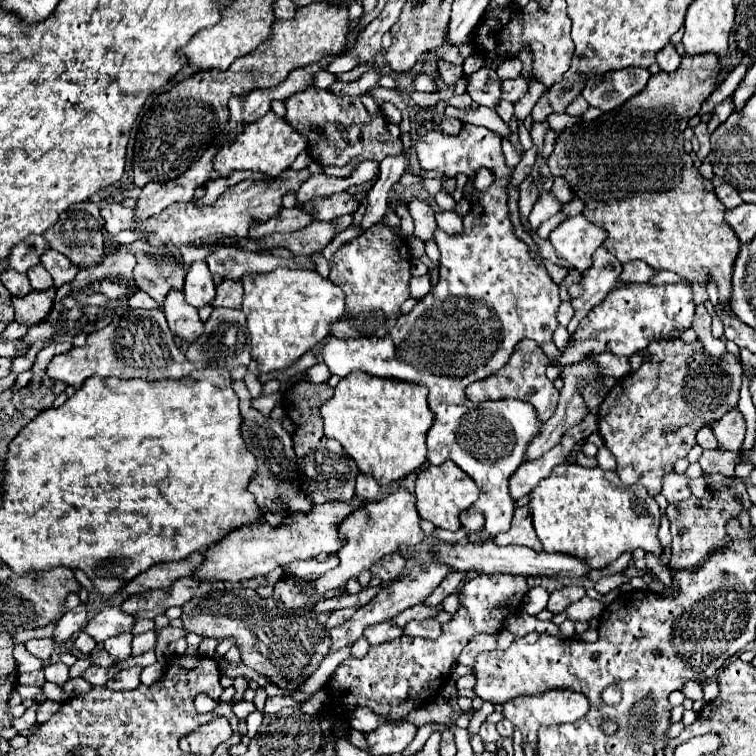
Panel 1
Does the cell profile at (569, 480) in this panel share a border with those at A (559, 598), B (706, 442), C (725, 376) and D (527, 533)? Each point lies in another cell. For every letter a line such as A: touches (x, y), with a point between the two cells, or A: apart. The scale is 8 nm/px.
A: apart
B: apart
C: touches (633, 484)
D: touches (534, 528)

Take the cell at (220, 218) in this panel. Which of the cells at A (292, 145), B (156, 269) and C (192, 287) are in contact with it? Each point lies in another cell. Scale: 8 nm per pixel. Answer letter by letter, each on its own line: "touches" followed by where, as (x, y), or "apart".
A: touches (280, 174)
B: touches (151, 246)
C: touches (194, 261)

